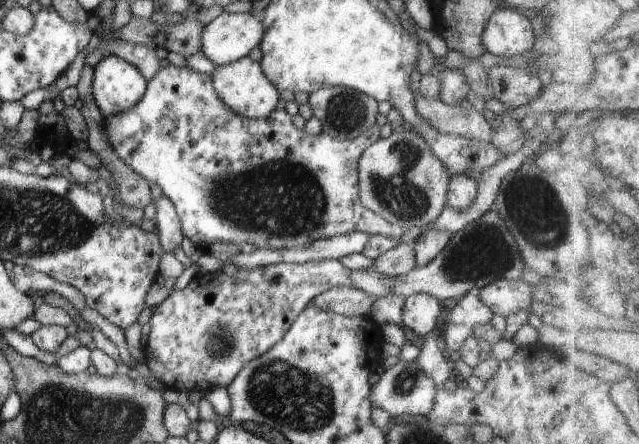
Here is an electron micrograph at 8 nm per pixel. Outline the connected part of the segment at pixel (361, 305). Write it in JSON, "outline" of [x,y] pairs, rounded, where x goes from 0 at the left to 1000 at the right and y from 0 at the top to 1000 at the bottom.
{"outline":[[[520,646],[488,673],[487,687],[498,698],[540,714],[579,712],[588,669],[554,646]]]}

